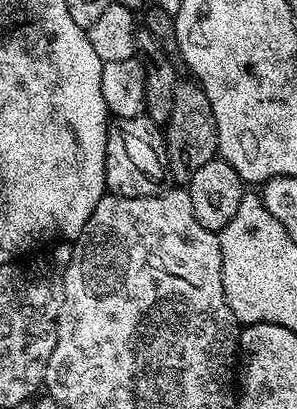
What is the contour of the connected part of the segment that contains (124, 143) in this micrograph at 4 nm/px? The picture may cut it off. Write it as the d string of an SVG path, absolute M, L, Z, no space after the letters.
M113 118L105 153L106 191L120 198L150 198L161 194L170 181L169 157L162 127L150 118Z

